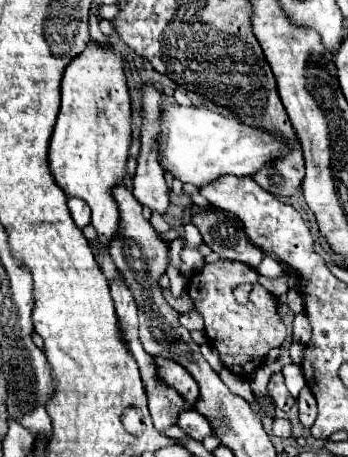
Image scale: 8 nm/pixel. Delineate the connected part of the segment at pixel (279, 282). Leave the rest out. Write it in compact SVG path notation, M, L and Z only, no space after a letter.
M281 275L281 277L259 277L259 283L263 287L267 287L275 297L283 297L287 291L289 291L289 285L287 285L287 275Z

